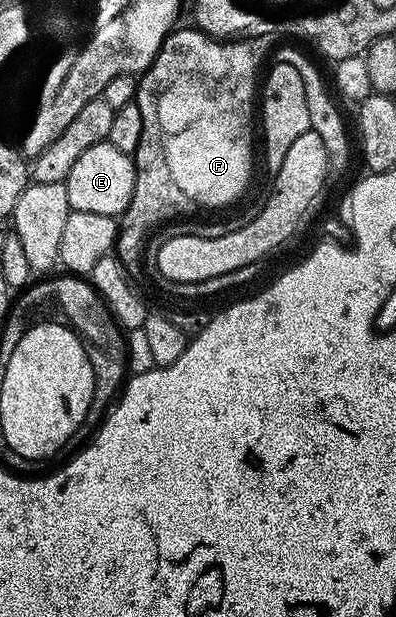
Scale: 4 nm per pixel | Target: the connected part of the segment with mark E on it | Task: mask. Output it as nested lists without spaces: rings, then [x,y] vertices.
[[[109,140],[95,143],[71,167],[71,175],[64,181],[67,199],[72,211],[92,211],[94,215],[111,215],[120,218],[131,203],[135,191],[136,167],[130,154],[111,147]]]

